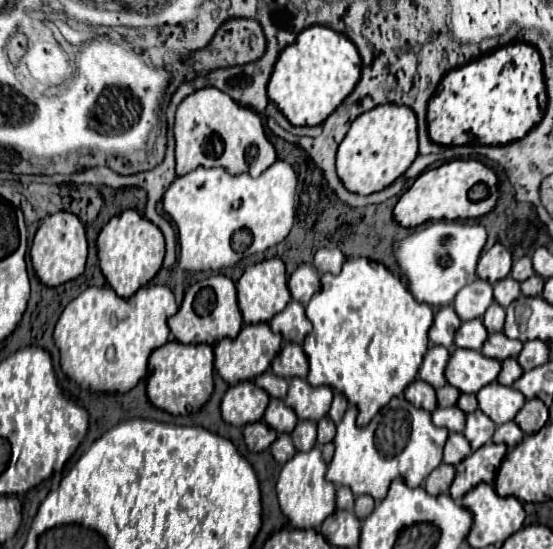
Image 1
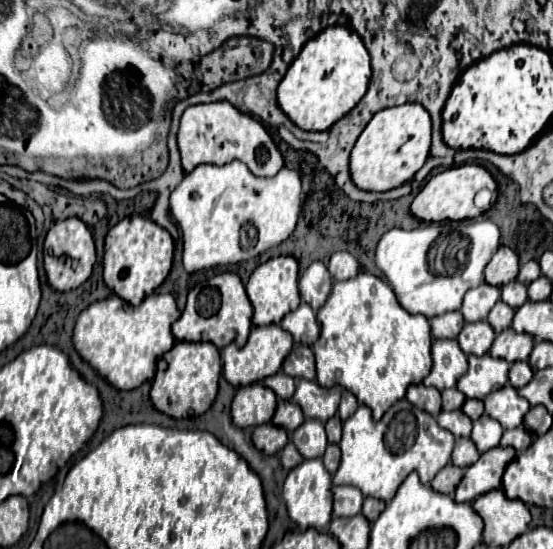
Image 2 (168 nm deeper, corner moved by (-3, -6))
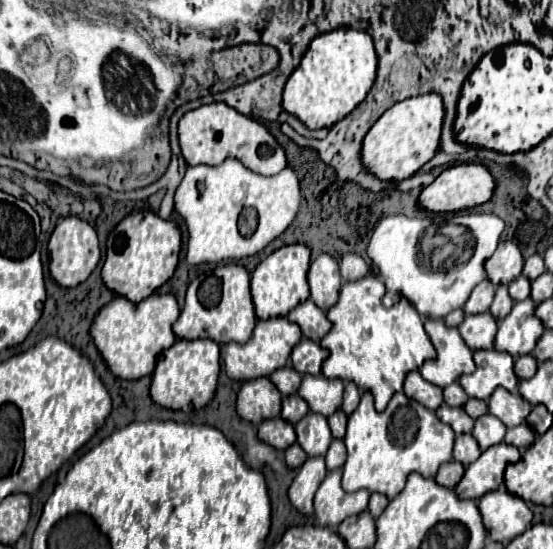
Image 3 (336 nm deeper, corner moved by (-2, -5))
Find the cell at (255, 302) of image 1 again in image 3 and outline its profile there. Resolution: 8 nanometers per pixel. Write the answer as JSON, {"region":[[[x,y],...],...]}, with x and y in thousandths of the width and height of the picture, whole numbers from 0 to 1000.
{"region":[[[526,444],[497,455],[486,463],[454,499],[454,536],[461,554],[461,572],[468,583],[497,579],[497,576],[519,576],[523,565],[530,565],[537,554],[552,550],[559,543],[559,521],[555,521],[555,492],[559,492],[559,452],[548,444]]]}

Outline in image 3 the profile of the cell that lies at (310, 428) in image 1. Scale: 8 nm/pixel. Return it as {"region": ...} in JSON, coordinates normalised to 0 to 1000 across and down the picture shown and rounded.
{"region":[[[559,750],[533,772],[537,809],[555,823],[555,831],[584,831],[599,809],[599,787],[591,761]]]}

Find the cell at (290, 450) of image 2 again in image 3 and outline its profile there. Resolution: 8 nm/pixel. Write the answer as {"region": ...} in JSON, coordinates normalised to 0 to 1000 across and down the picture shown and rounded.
{"region":[[[533,805],[515,820],[515,842],[523,852],[541,852],[555,838],[555,827],[544,820],[544,812]]]}

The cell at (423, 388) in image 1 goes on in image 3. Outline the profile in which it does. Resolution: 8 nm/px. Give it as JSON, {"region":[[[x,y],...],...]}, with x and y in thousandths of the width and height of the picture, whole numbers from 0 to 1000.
{"region":[[[754,674],[736,681],[732,718],[743,729],[765,736],[776,747],[790,747],[801,736],[801,714],[797,714],[797,707],[790,707],[787,699],[776,699],[772,692],[765,692]]]}

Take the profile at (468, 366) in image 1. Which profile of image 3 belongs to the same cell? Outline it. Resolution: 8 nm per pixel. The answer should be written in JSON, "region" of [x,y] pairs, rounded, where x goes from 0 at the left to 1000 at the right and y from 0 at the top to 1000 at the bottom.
{"region":[[[863,638],[855,641],[859,678],[830,689],[830,699],[848,725],[884,729],[895,707],[910,703],[920,714],[935,707],[935,685],[928,681],[928,648],[899,638]]]}

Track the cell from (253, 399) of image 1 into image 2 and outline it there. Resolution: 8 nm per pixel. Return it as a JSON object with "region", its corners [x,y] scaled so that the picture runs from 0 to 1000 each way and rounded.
{"region":[[[474,698],[434,705],[420,730],[423,774],[445,781],[485,770],[499,745],[499,719]]]}

